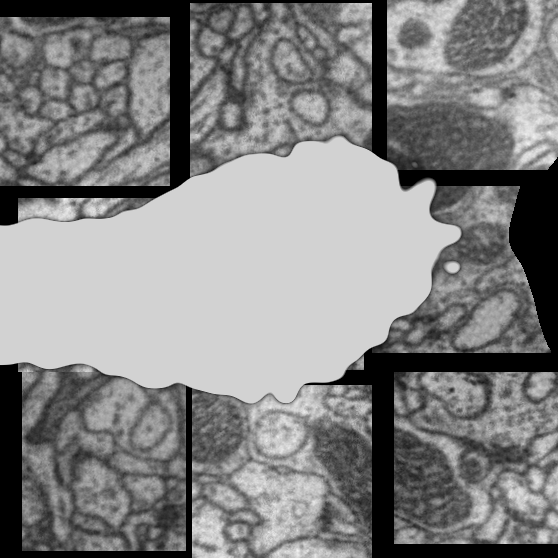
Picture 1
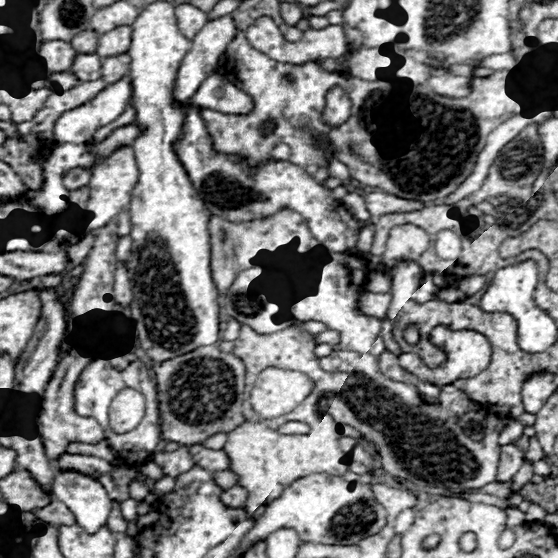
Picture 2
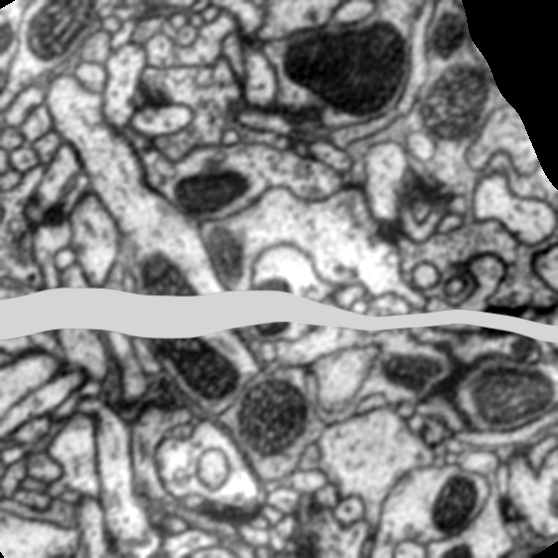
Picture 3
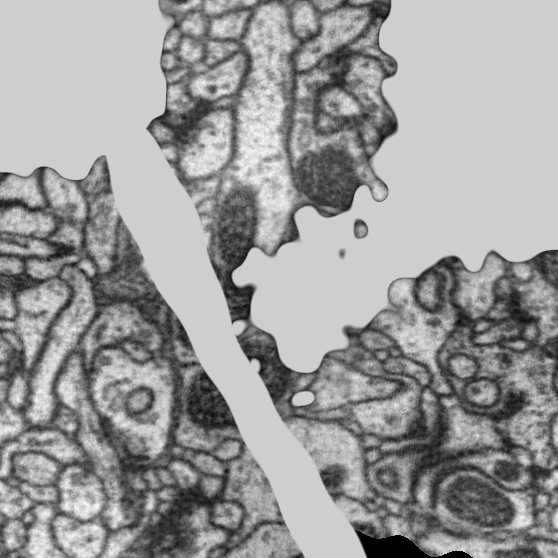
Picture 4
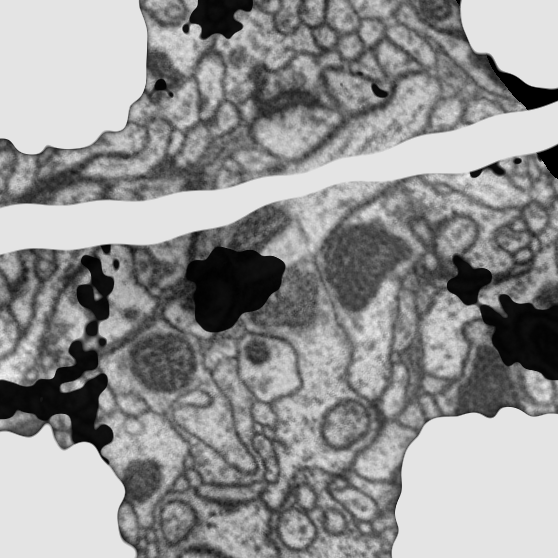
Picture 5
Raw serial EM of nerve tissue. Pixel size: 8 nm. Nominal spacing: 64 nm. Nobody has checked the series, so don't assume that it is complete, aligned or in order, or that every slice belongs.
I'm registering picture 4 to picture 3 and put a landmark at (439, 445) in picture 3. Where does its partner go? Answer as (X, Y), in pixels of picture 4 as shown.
(381, 492)

